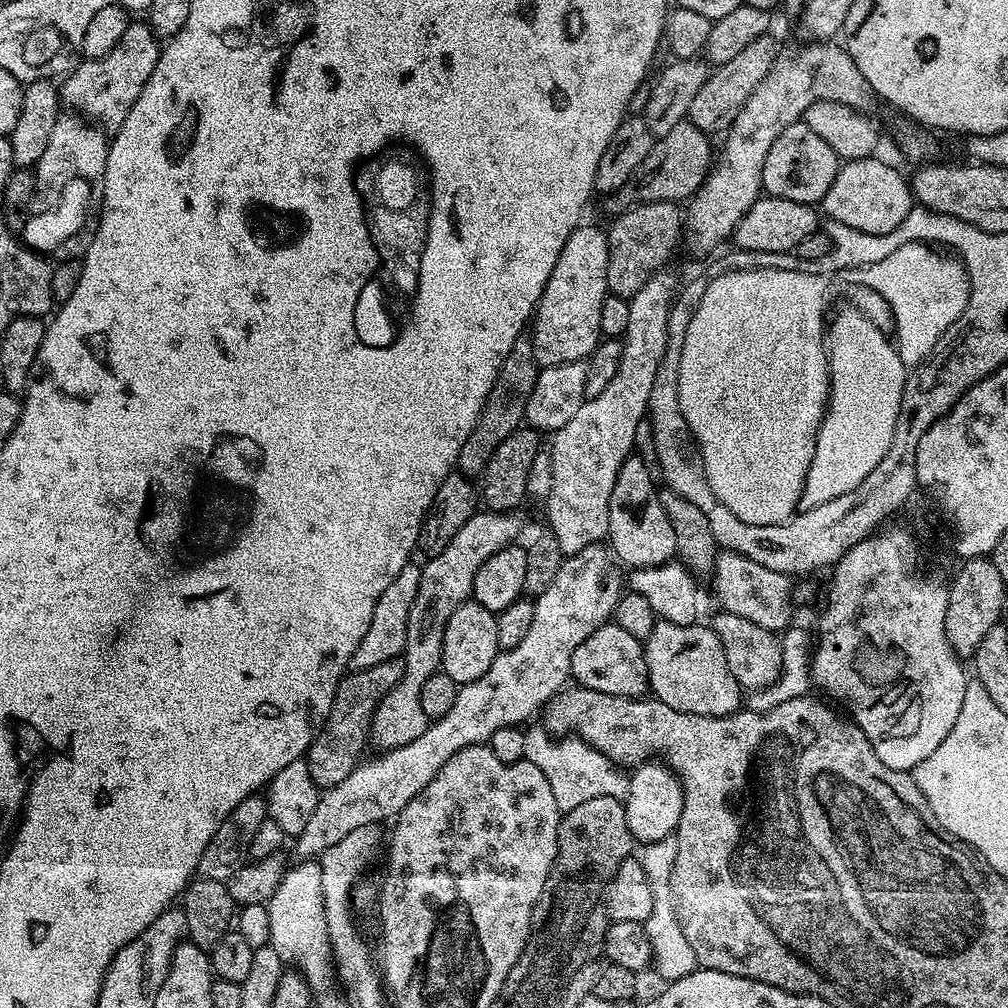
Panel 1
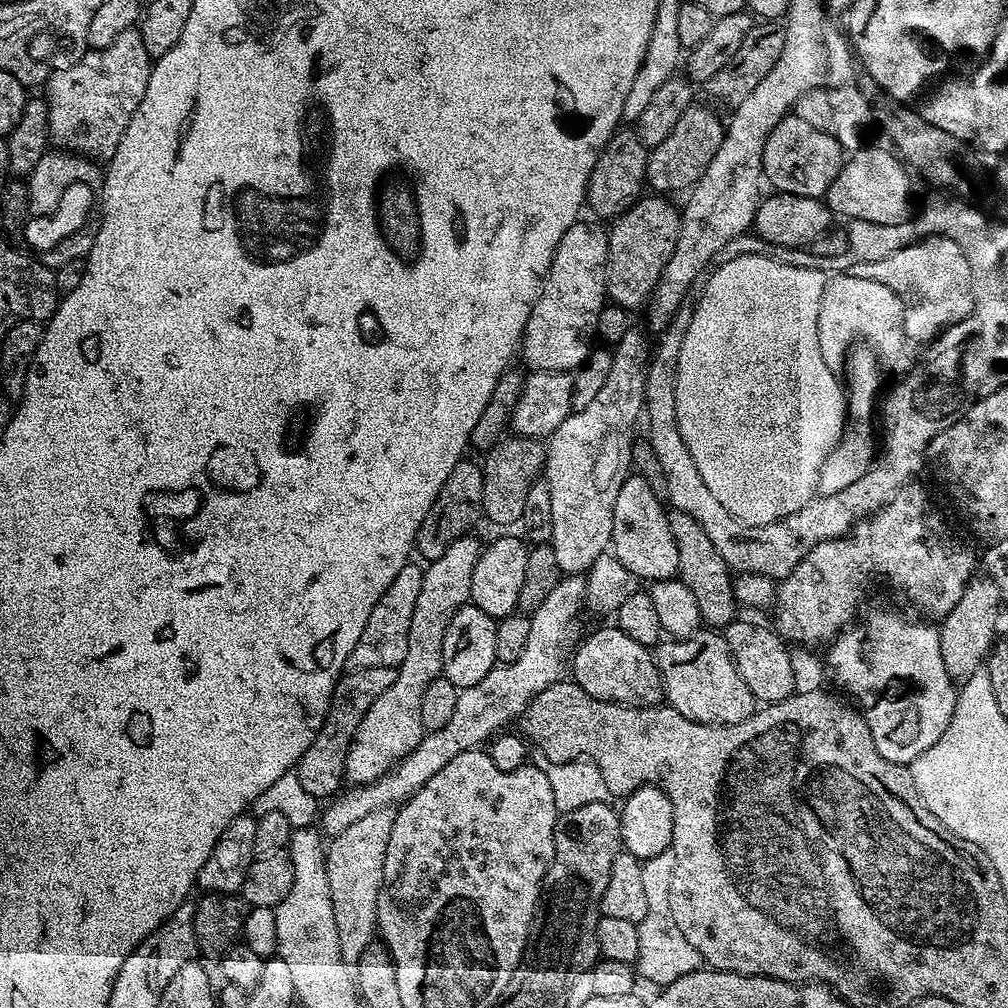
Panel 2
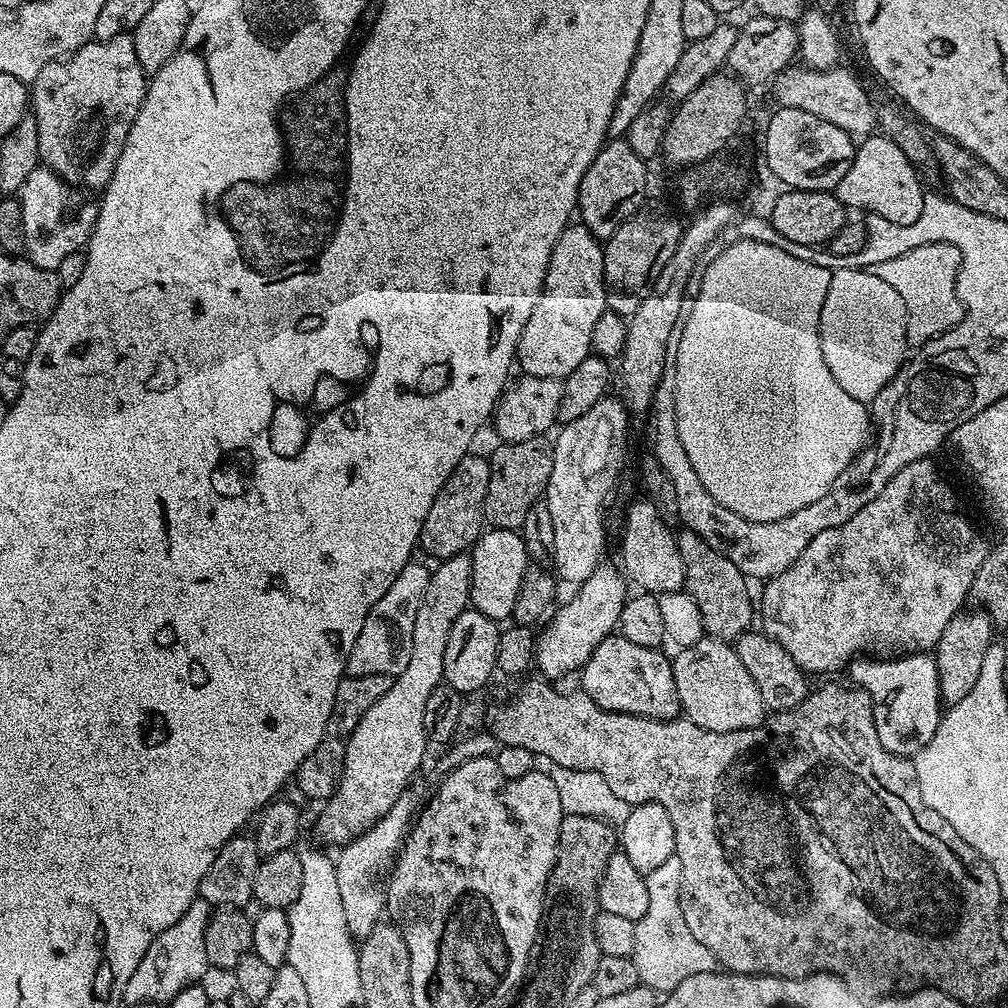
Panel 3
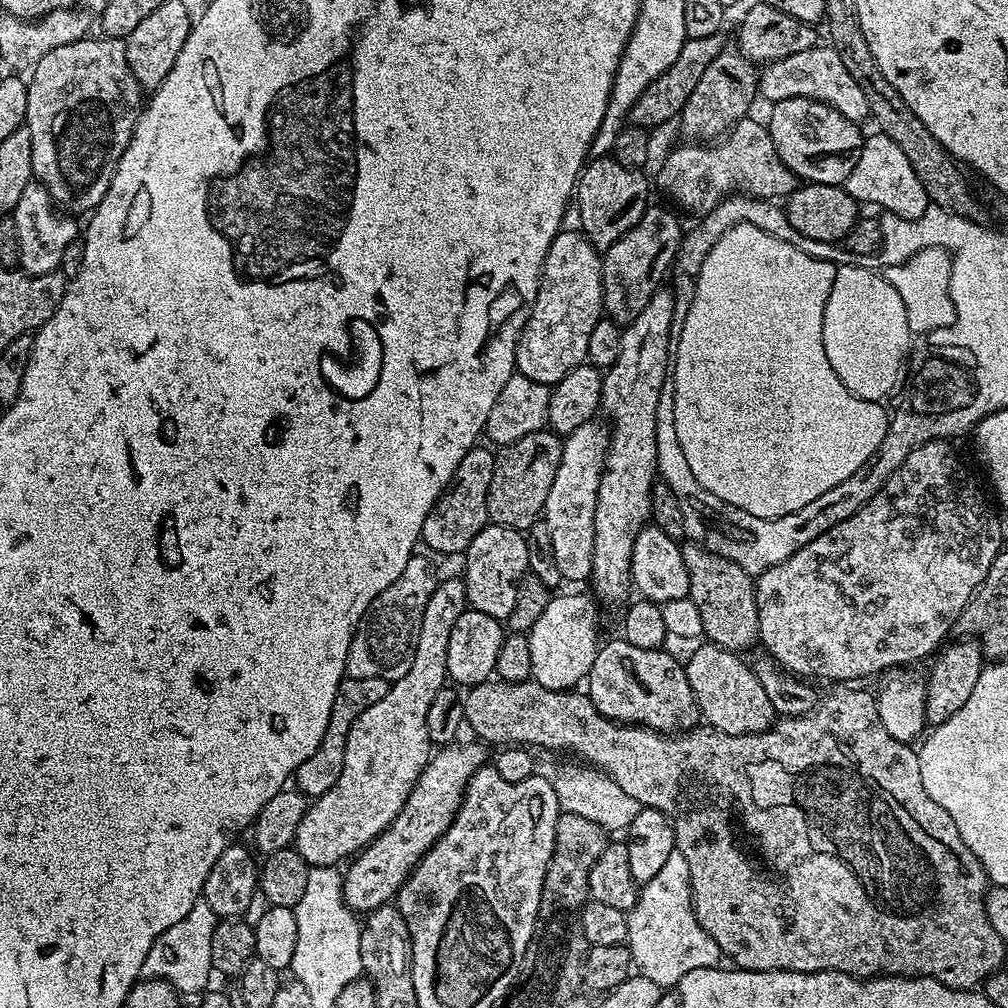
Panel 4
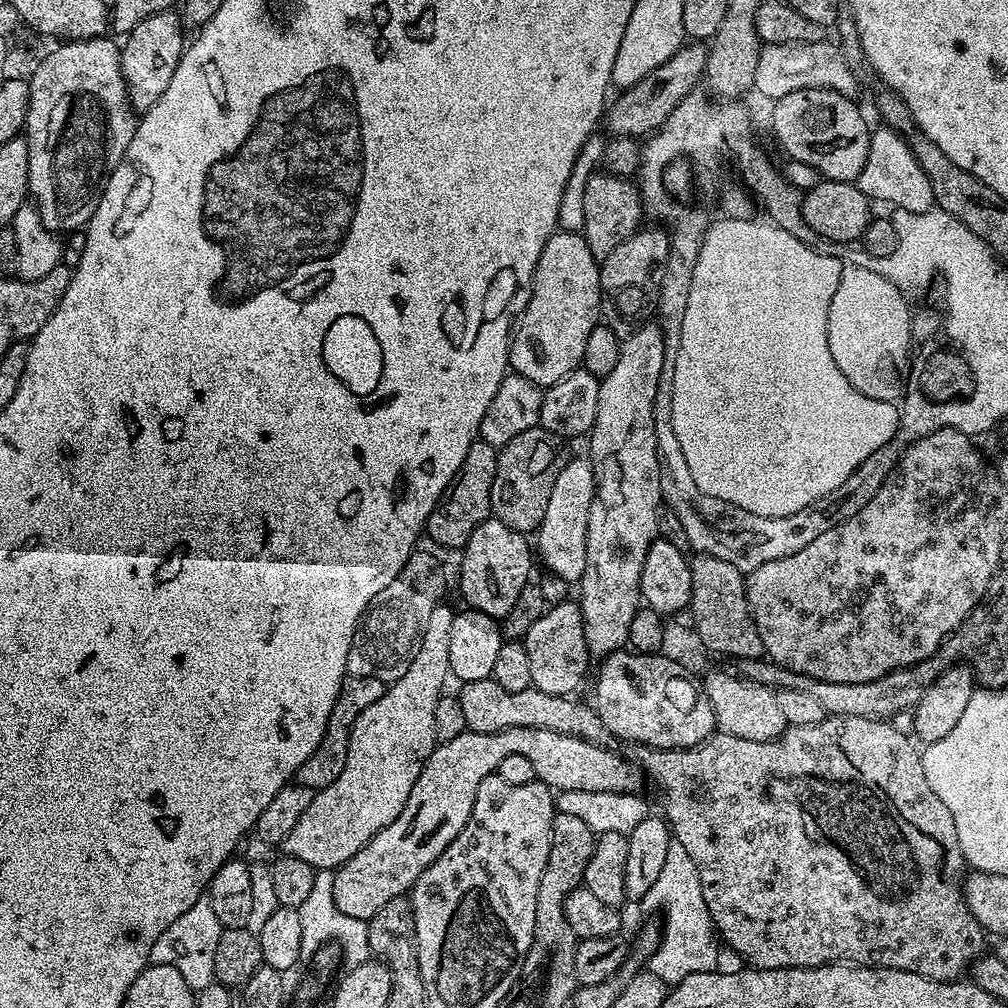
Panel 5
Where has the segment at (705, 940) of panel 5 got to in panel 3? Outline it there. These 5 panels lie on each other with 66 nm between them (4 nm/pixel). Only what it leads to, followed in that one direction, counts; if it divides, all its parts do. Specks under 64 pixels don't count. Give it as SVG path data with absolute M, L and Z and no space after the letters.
M676 855L666 858L661 866L645 875L649 905L635 926L632 961L638 969L641 983L658 994L667 994L686 978L715 972L718 968L716 956L694 937L686 925L680 902L680 876L681 860Z

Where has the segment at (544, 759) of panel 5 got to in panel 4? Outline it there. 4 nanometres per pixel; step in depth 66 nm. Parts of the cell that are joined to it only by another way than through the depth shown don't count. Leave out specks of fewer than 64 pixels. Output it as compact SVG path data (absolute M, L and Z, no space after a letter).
M453 742L441 747L429 759L428 765L416 780L414 790L410 790L406 798L404 809L397 814L396 821L377 840L351 857L347 865L349 868L343 873L343 886L345 904L354 913L367 914L375 908L395 901L406 878L416 869L417 862L452 825L452 819L464 801L464 791L468 789L470 778L486 764L486 748L483 743L460 743Z

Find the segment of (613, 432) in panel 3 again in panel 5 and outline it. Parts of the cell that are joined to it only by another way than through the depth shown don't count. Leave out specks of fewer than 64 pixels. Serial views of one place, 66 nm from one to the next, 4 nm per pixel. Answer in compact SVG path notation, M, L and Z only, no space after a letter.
M569 459L565 463L554 482L554 490L550 490L546 514L534 536L534 548L538 553L539 563L541 560L551 575L562 578L570 586L579 582L586 570L586 526L596 493L596 473L592 471L591 459L583 459Z

